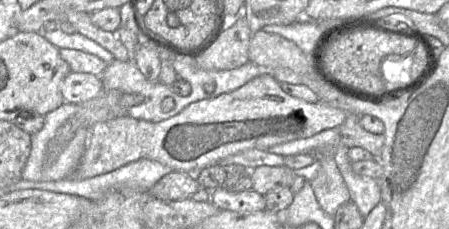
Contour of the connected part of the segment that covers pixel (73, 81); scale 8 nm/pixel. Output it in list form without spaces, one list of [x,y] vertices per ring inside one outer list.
[[[69,73],[61,84],[64,102],[86,103],[104,92],[100,76],[88,73]]]

